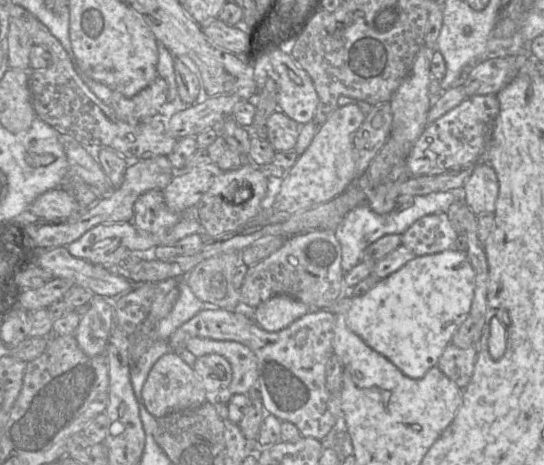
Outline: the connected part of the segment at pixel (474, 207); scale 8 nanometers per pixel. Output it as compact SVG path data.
M485 159L477 163L462 189L466 205L476 216L494 213L499 184L494 169Z

